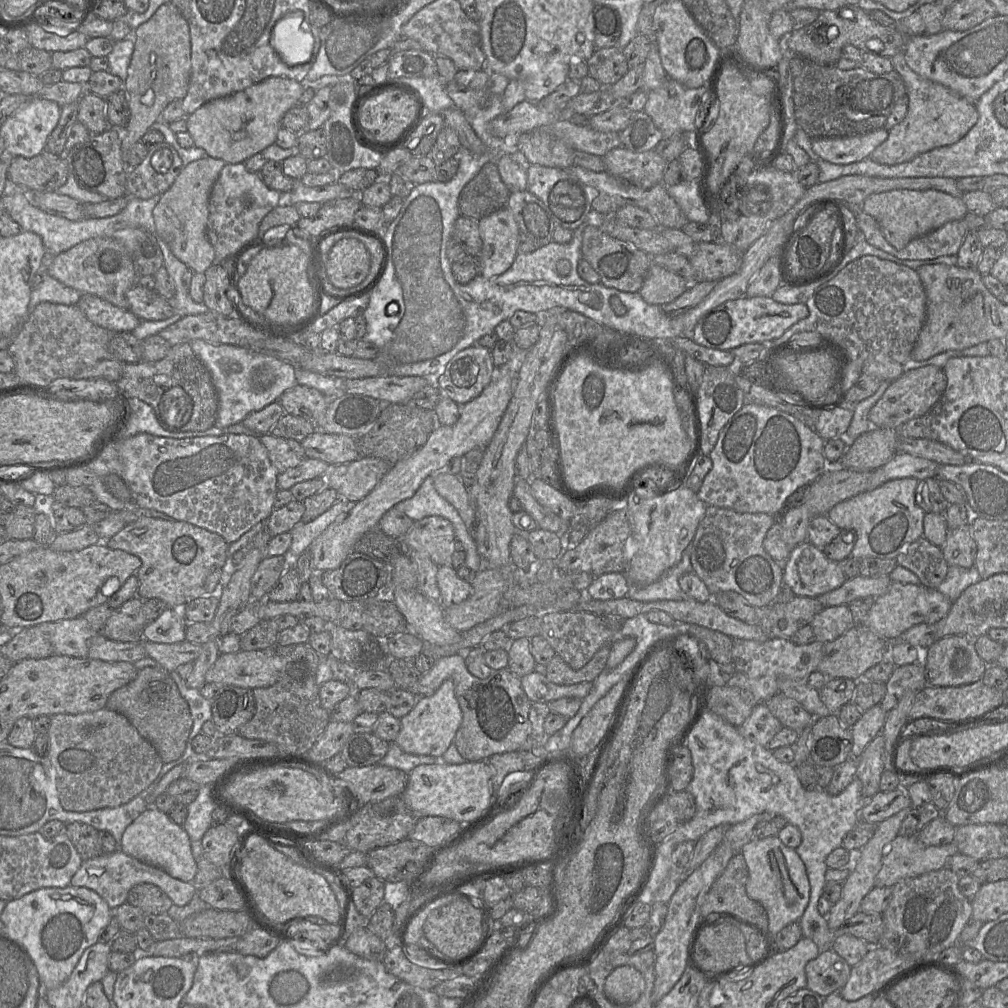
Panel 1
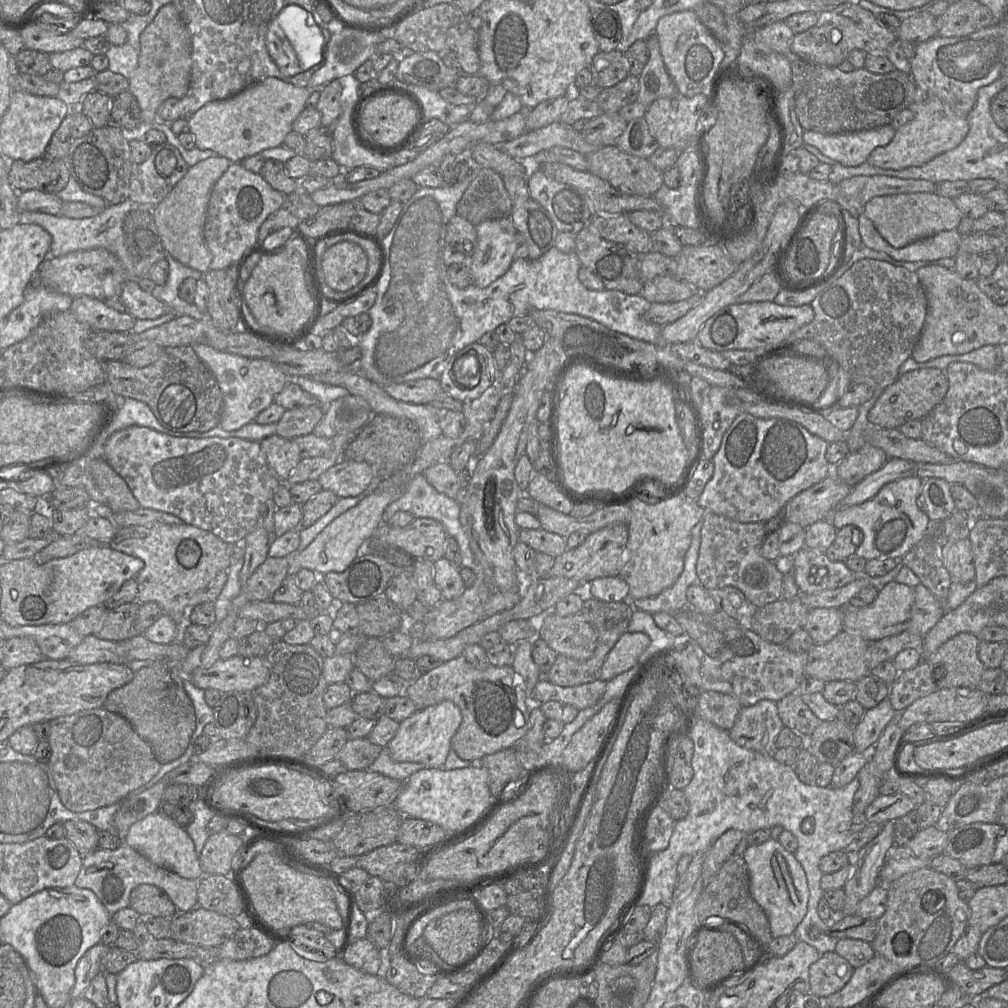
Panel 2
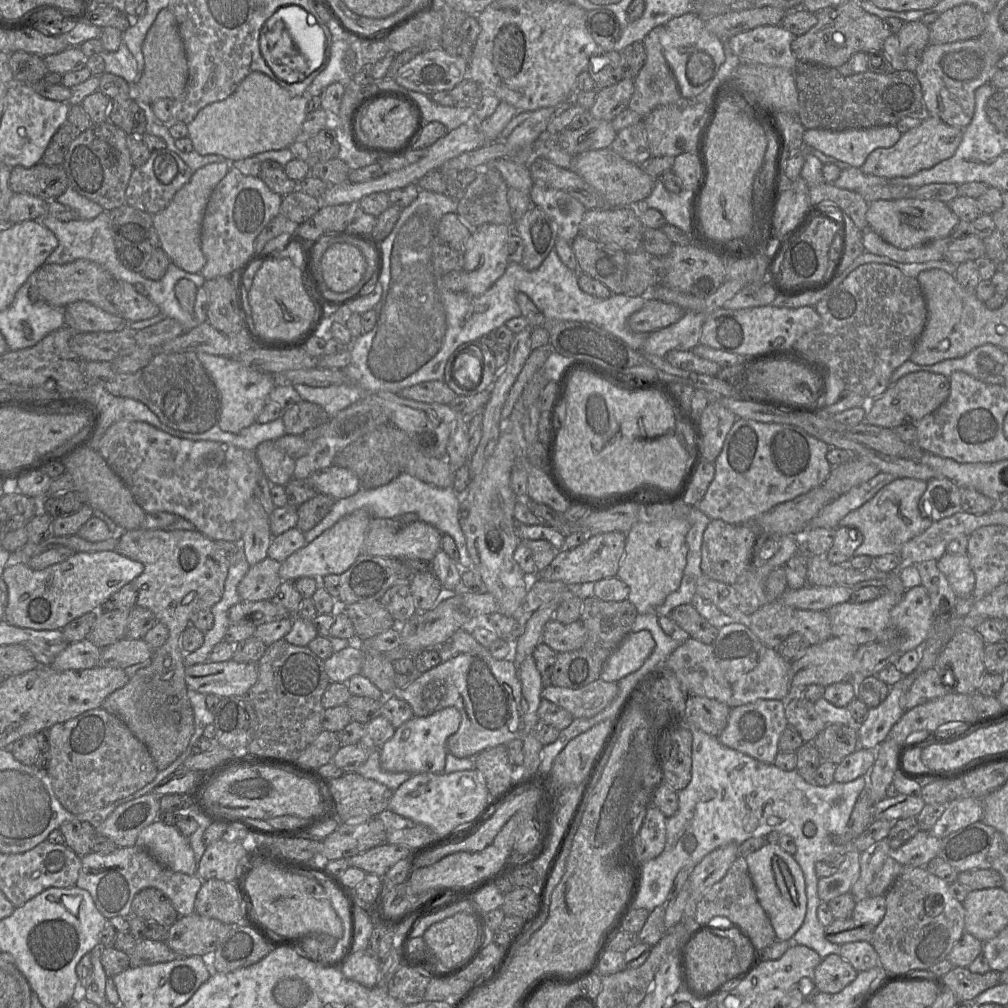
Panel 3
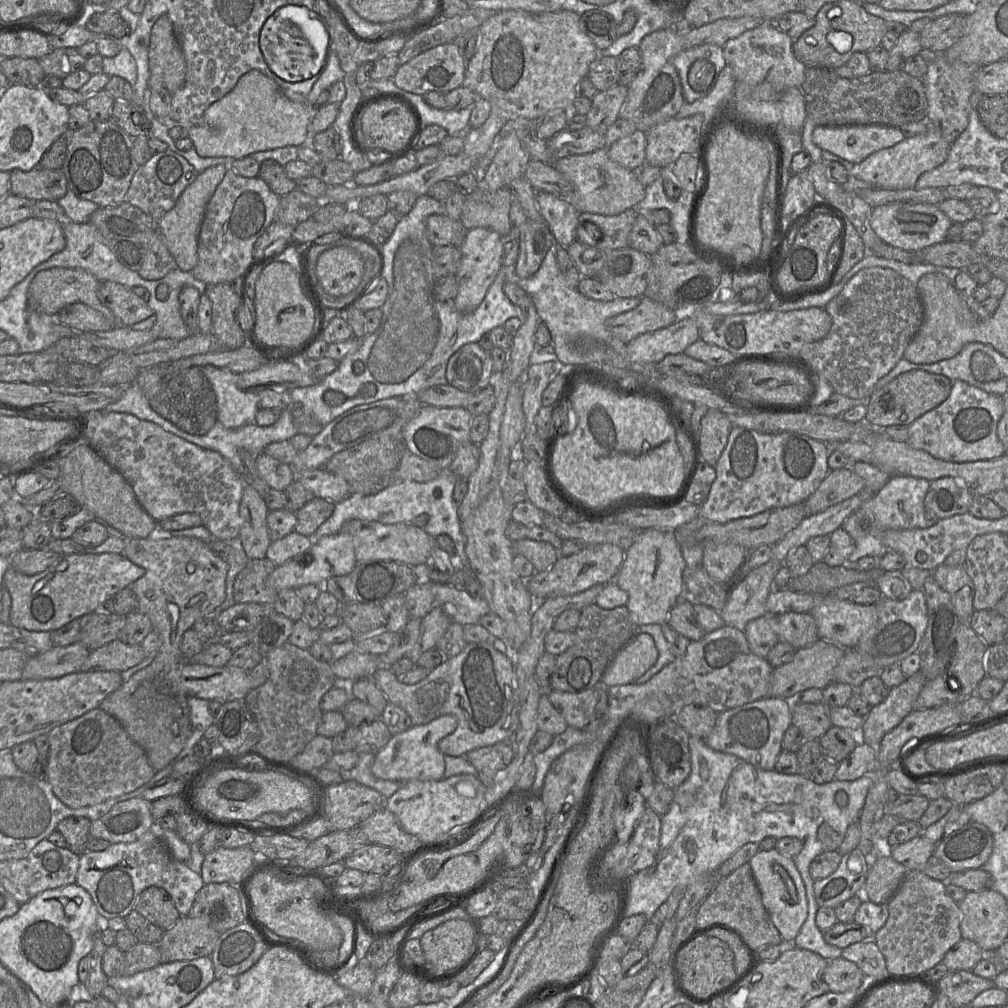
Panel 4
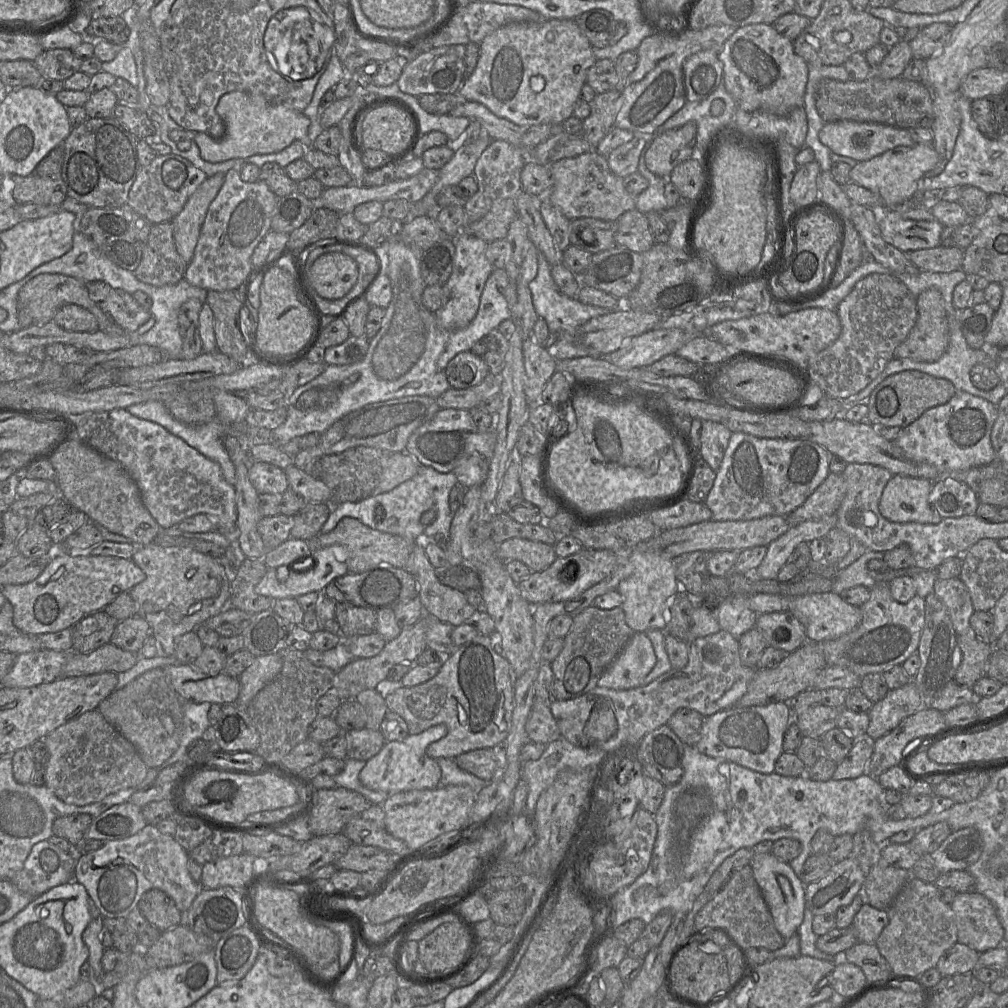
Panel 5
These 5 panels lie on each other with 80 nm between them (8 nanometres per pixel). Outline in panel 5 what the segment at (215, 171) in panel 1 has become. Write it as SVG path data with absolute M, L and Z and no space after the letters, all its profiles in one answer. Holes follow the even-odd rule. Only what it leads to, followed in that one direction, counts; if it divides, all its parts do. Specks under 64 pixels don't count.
M216 173L208 176L188 198L181 212L171 220L176 250L187 264L193 257L208 207L223 185L224 175Z

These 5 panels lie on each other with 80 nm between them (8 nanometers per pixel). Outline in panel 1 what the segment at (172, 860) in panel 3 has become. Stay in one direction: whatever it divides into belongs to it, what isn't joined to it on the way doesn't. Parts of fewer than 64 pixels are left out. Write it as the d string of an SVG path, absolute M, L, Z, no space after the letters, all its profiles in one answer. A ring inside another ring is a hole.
M148 807L124 831L121 851L131 857L167 872L183 882L192 882L197 871L191 851L191 840L182 825L171 820L168 813Z

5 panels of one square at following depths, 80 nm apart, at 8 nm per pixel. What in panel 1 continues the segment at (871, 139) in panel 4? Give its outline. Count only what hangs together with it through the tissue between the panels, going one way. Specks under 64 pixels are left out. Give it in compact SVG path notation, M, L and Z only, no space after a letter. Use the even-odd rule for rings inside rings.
M880 128L863 135L812 139L813 151L823 160L846 165L869 157L888 137L889 131Z

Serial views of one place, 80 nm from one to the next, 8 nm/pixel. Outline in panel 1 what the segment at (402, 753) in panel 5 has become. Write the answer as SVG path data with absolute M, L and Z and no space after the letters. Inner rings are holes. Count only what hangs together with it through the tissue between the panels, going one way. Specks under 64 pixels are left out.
M445 680L431 696L418 697L412 710L401 719L401 728L394 743L404 752L441 758L462 723L462 710L455 695L452 680Z

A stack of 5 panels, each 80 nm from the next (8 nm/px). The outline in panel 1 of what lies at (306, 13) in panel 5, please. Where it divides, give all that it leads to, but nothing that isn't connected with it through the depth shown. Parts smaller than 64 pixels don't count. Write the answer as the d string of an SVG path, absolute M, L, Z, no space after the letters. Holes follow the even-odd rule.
M299 10L287 13L275 23L270 43L286 65L296 66L310 60L314 47L310 27Z

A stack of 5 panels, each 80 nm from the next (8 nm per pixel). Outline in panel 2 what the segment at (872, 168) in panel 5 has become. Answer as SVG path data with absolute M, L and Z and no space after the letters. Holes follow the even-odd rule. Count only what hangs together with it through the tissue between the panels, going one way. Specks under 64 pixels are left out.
M920 90L918 101L908 108L915 111L914 118L896 130L889 144L877 147L870 153L867 159L869 164L891 170L922 166L936 156L956 148L969 131L967 117L957 115L936 97L922 98Z

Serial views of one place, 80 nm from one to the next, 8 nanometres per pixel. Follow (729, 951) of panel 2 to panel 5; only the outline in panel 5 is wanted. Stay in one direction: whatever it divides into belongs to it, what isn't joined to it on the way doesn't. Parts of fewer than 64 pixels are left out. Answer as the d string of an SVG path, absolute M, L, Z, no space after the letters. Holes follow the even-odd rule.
M708 940L694 943L678 953L668 975L667 989L678 999L704 1002L714 993L727 988L730 983L725 956L718 945Z

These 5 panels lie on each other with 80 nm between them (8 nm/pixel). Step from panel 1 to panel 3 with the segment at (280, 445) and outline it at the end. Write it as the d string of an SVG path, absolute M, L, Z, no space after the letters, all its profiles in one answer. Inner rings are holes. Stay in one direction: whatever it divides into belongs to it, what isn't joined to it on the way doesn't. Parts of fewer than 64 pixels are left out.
M266 440L255 449L263 474L271 485L286 484L294 477L295 460L280 450L275 440Z

